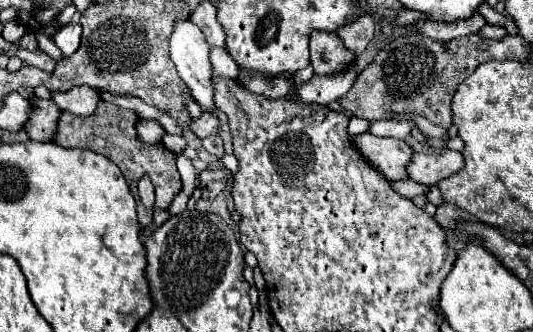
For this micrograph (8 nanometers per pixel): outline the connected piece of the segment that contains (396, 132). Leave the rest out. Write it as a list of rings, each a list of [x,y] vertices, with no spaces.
[[[370,121],[368,123],[368,133],[376,135],[376,137],[398,137],[404,139],[410,135],[410,129],[414,127],[414,123],[406,123],[406,121]]]

